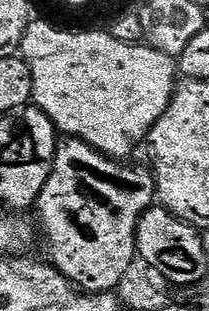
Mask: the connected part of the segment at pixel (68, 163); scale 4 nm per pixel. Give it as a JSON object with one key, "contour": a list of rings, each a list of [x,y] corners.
{"contour":[[[69,138],[58,143],[53,172],[35,205],[35,212],[41,215],[41,228],[49,239],[48,259],[82,292],[112,292],[120,289],[127,268],[137,256],[137,222],[154,200],[155,181],[148,167],[132,168],[129,162],[104,156],[82,140]]]}

